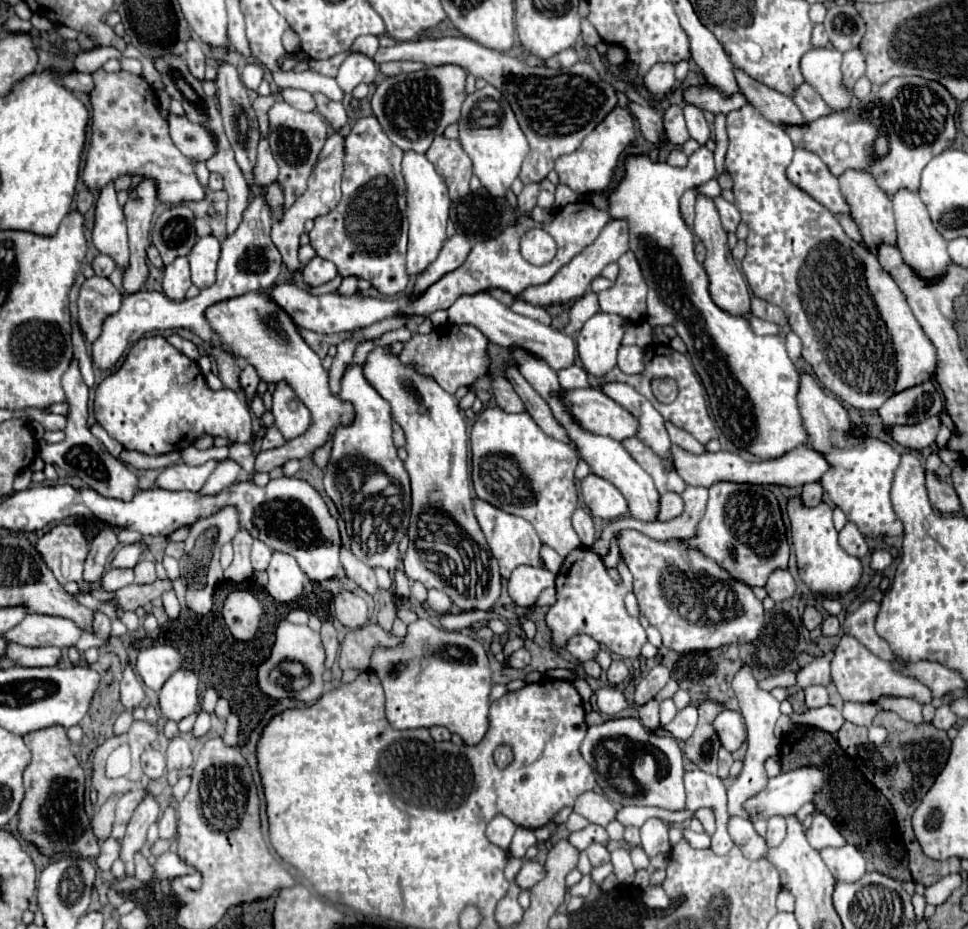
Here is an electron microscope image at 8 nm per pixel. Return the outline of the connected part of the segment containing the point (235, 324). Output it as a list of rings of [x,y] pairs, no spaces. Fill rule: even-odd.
[[[266,291],[246,293],[234,299],[218,301],[204,311],[204,317],[210,323],[212,331],[218,335],[218,339],[230,347],[236,359],[242,359],[252,365],[258,377],[268,385],[276,385],[280,381],[288,383],[312,413],[312,423],[300,437],[284,443],[282,447],[258,453],[254,461],[254,473],[270,473],[272,469],[282,467],[290,459],[304,459],[312,455],[332,437],[332,433],[340,425],[346,427],[354,421],[352,403],[342,401],[330,391],[328,371],[322,367],[322,359],[302,339],[290,315]]]

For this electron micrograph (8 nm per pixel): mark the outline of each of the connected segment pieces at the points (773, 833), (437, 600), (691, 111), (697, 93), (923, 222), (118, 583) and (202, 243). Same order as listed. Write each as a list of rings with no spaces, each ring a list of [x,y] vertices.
[[[772,817],[768,821],[768,833],[766,833],[766,845],[778,847],[786,837],[786,819],[784,817]]]
[[[430,589],[430,591],[428,591],[426,603],[428,603],[428,607],[430,607],[434,613],[438,613],[438,615],[446,615],[446,613],[450,611],[450,607],[452,607],[450,597],[448,597],[446,593],[438,591],[438,589]]]
[[[686,105],[684,115],[686,115],[686,125],[688,125],[690,137],[696,139],[700,145],[704,145],[710,139],[710,127],[708,127],[702,111],[694,105]]]
[[[690,87],[684,91],[686,103],[694,103],[704,111],[712,113],[730,113],[734,109],[740,109],[746,103],[746,97],[736,93],[728,99],[724,99],[714,87]]]
[[[900,189],[894,197],[894,215],[896,215],[896,227],[898,227],[898,249],[902,253],[904,263],[924,281],[936,281],[940,279],[948,267],[950,267],[950,255],[946,251],[946,239],[934,229],[930,215],[926,211],[926,205],[918,197],[918,193],[910,193],[906,189]]]
[[[110,569],[100,579],[100,589],[104,591],[118,591],[124,585],[134,583],[134,571],[132,569]]]
[[[214,235],[198,239],[198,243],[188,255],[192,269],[192,283],[196,287],[204,289],[216,281],[218,257],[220,257],[220,241]]]

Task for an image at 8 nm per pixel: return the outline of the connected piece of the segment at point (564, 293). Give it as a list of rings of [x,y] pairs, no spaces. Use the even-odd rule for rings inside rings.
[[[610,221],[602,233],[598,235],[598,239],[588,245],[582,253],[578,253],[568,265],[564,265],[548,283],[544,285],[536,285],[536,287],[528,287],[524,289],[522,293],[516,295],[516,299],[520,301],[526,301],[530,305],[538,305],[538,307],[548,307],[548,305],[564,305],[568,301],[574,301],[574,299],[580,299],[588,285],[592,283],[594,277],[598,277],[602,273],[602,269],[608,265],[608,263],[614,263],[618,261],[620,255],[624,255],[628,251],[628,229],[626,229],[626,221]]]

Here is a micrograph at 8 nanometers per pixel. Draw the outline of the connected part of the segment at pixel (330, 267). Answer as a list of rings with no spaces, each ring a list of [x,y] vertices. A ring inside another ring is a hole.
[[[314,257],[308,265],[304,265],[302,269],[302,277],[304,277],[304,283],[308,287],[318,287],[318,285],[324,285],[328,281],[332,281],[334,277],[338,275],[338,271],[334,269],[334,263],[326,261],[326,259],[320,259],[320,257]]]

